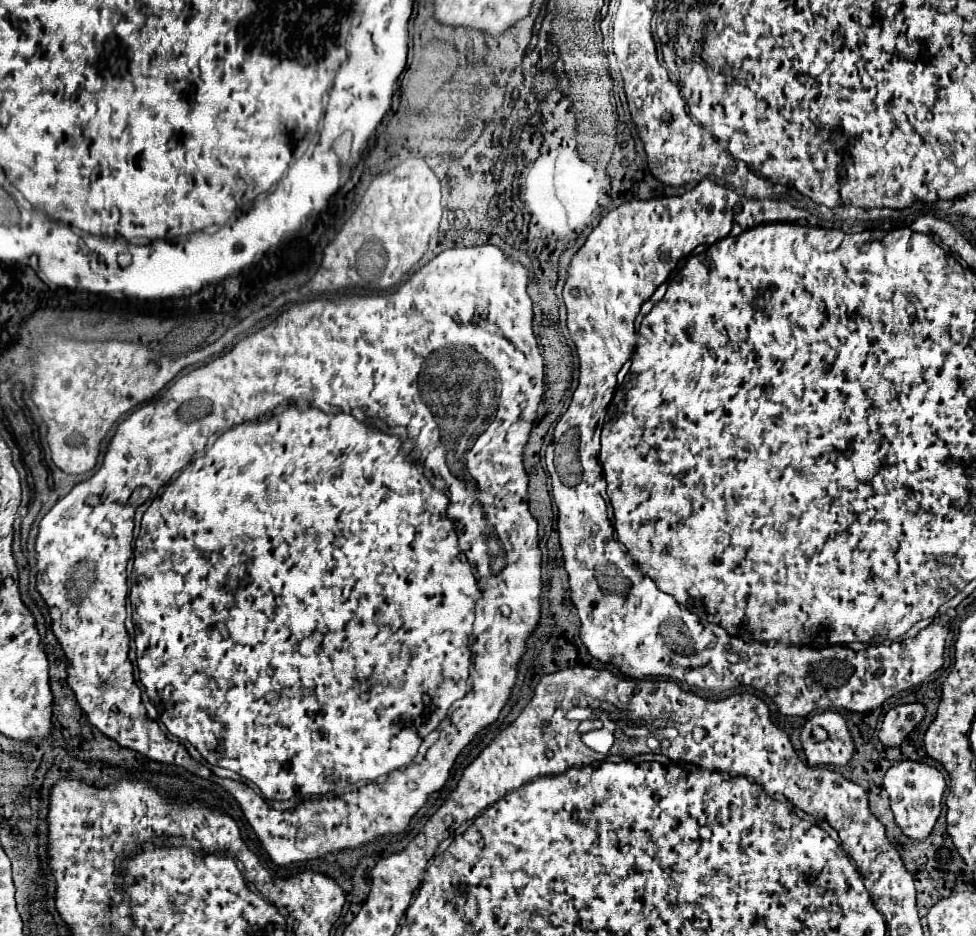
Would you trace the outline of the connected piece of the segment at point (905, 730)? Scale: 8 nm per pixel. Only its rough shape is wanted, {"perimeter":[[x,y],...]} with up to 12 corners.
{"perimeter":[[921,703],[885,713],[879,741],[899,747],[925,717]]}

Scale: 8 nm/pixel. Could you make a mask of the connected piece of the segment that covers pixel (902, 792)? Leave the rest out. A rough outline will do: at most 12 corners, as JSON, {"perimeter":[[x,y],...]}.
{"perimeter":[[901,761],[883,779],[895,823],[925,841],[941,813],[943,773]]}

